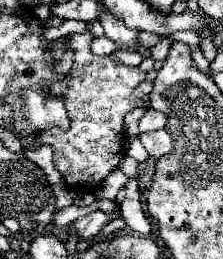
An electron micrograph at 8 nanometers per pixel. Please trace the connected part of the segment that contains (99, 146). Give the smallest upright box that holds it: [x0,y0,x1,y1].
[36,30,146,192]

